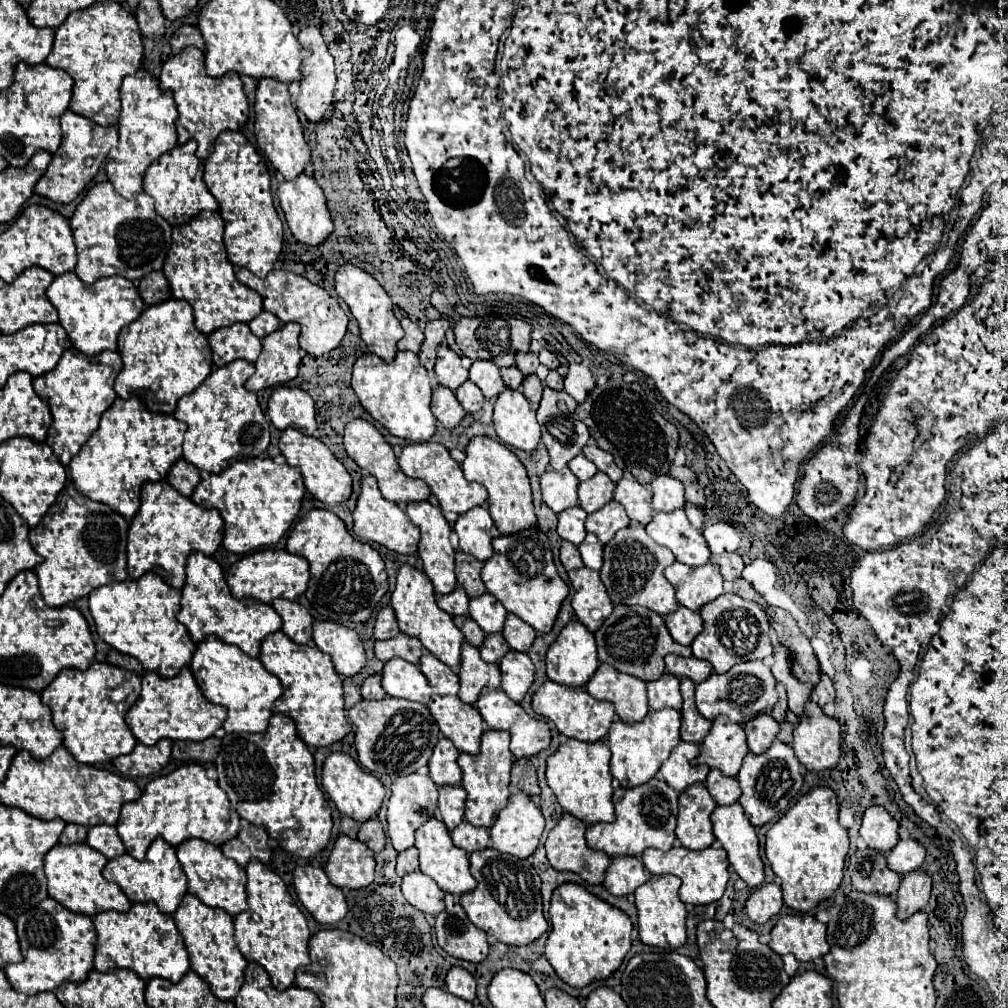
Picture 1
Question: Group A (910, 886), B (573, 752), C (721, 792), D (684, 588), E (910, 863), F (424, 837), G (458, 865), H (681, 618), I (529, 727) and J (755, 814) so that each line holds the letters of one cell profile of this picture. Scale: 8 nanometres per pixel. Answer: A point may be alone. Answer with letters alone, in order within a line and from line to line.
A
B
C
D
E
F G
H
I
J

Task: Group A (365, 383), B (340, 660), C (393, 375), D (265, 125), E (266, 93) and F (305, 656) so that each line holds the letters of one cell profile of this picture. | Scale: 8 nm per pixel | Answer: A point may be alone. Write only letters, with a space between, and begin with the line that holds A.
A C
B
D E
F

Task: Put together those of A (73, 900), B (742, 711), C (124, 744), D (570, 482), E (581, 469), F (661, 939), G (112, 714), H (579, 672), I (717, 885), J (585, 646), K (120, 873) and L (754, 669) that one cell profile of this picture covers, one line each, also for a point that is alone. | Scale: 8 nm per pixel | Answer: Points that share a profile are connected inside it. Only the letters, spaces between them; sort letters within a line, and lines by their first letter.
A
B L
C G
D
E
F
H J
I
K

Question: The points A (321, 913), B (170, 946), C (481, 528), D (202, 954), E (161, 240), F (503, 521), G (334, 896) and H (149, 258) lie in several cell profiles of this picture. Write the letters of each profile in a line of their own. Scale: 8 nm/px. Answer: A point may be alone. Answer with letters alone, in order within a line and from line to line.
A G
B
C
D
E H
F

